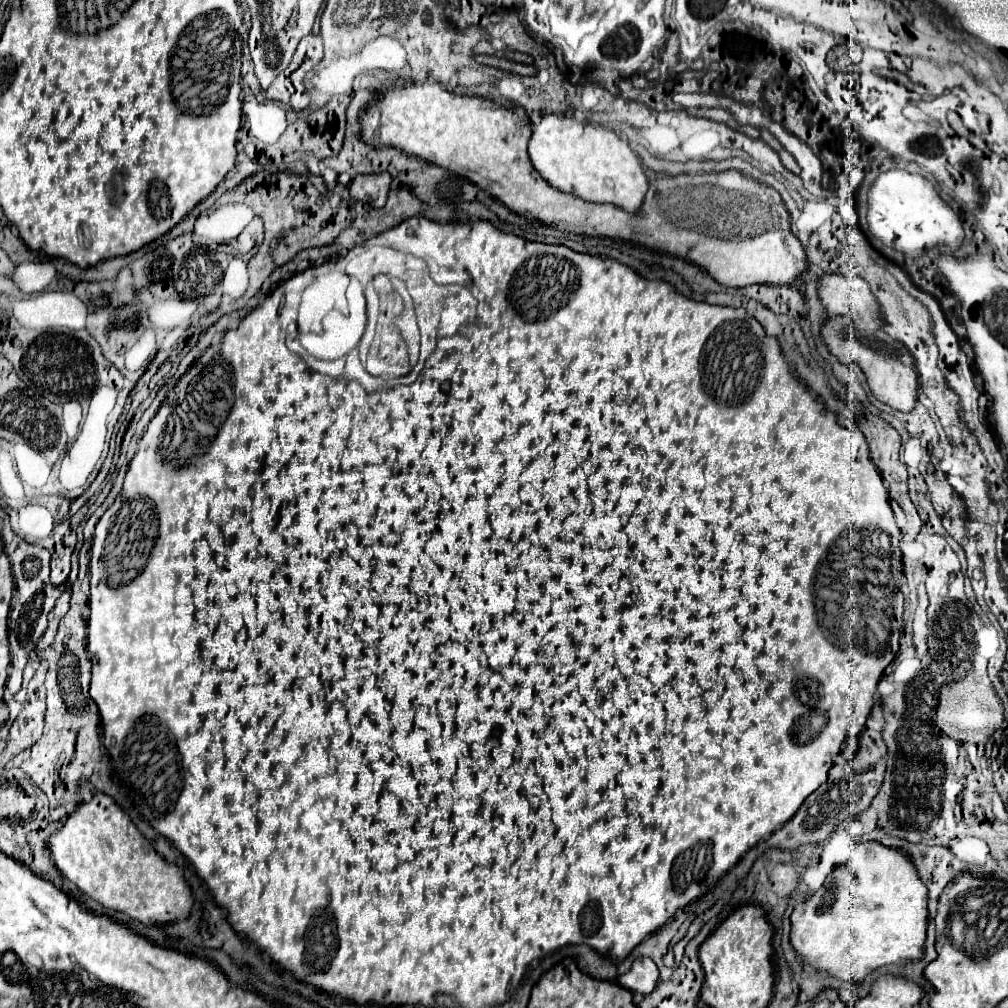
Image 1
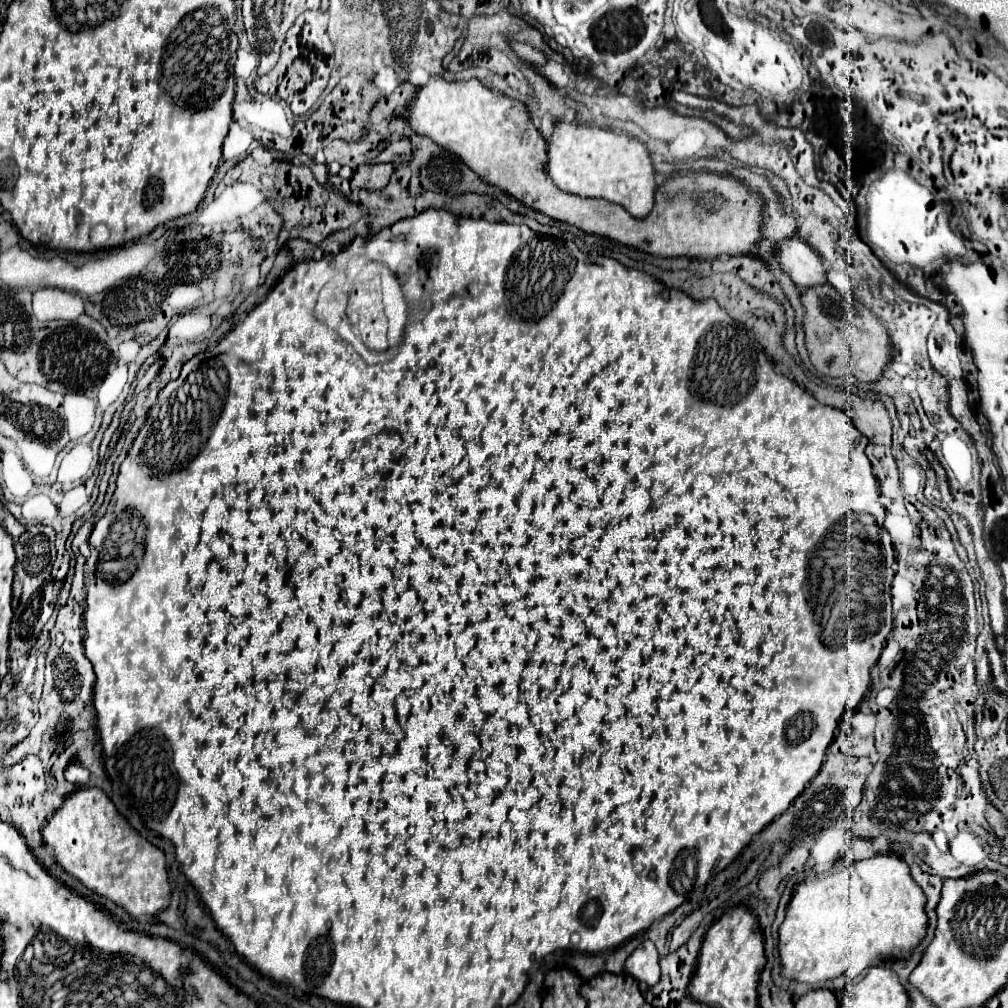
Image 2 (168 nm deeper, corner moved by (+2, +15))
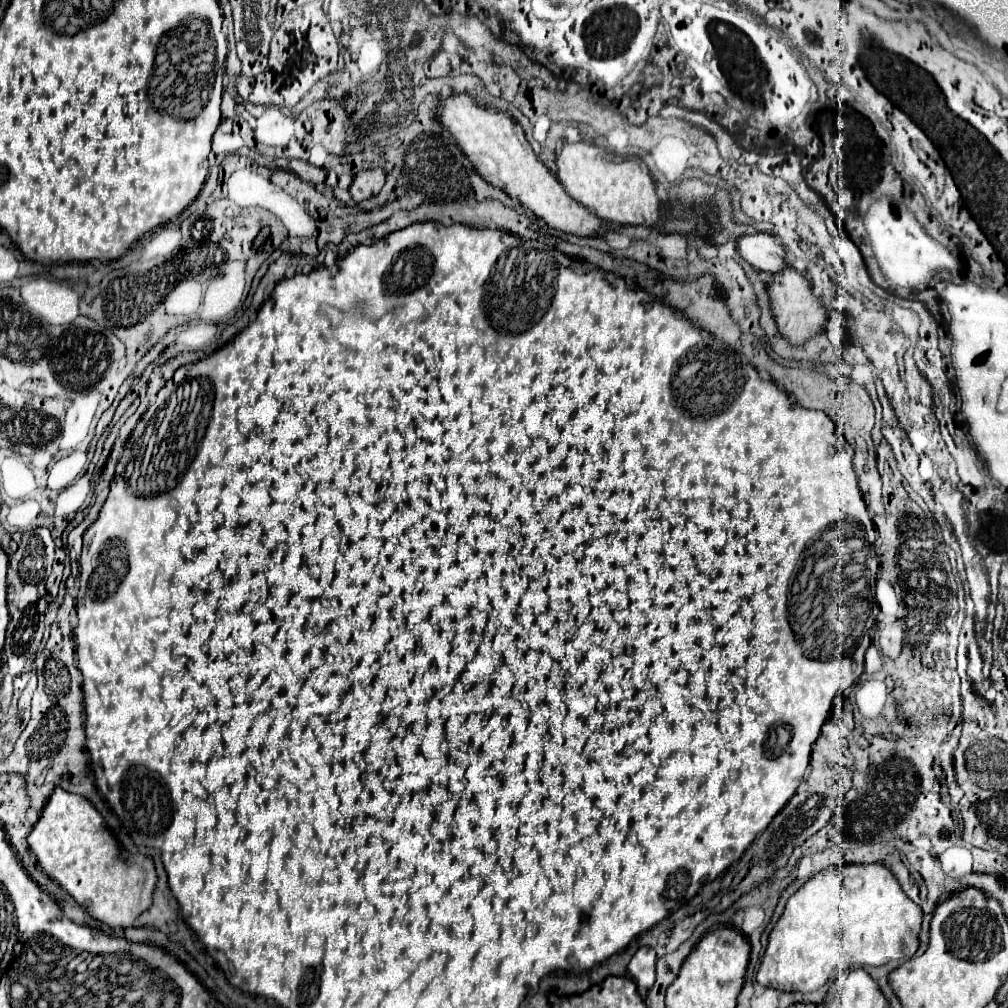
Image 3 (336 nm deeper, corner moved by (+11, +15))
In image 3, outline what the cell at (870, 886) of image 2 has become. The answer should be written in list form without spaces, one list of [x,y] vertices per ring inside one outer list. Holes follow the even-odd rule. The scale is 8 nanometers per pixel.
[[[880,863],[830,867],[806,881],[786,903],[786,909],[774,925],[762,965],[758,983],[776,991],[810,993],[820,989],[836,967],[850,965],[884,965],[892,959],[910,959],[918,949],[918,933],[922,923],[922,909],[906,897],[892,871]]]

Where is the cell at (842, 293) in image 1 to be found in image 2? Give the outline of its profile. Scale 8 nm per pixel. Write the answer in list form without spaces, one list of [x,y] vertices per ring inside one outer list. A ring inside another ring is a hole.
[[[797,237],[785,243],[779,243],[777,259],[785,273],[793,279],[799,289],[809,289],[815,285],[827,283],[827,267],[823,265],[821,257]]]

